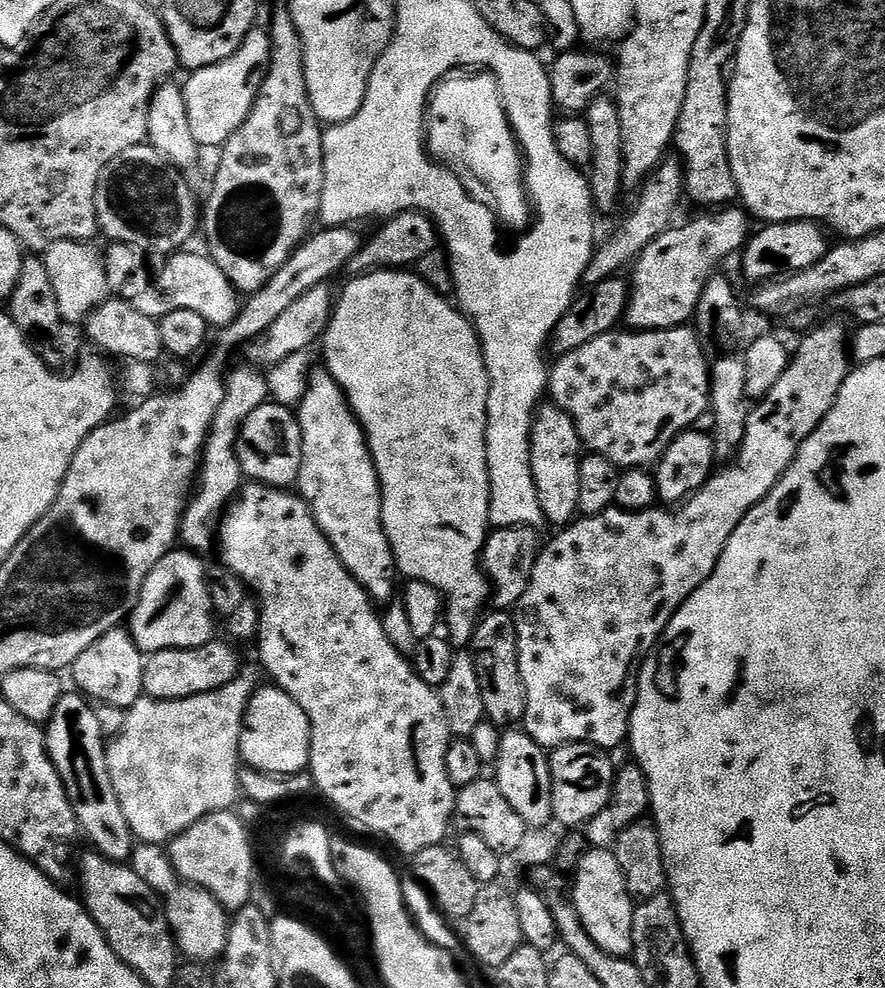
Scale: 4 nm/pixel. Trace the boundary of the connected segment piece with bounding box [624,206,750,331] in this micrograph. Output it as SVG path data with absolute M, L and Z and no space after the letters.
M724 206L711 214L700 215L704 216L681 228L665 229L635 259L624 319L629 329L652 331L687 325L693 319L702 290L717 275L716 267L731 252L739 253L749 239L750 217L743 207Z

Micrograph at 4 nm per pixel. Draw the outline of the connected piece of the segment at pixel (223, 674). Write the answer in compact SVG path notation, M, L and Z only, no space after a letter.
M214 638L198 648L170 648L151 653L144 663L143 688L149 699L181 700L202 693L216 692L241 675L240 658L231 643Z

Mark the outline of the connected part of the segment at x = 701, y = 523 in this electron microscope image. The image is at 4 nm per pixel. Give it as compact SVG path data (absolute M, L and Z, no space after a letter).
M824 324L821 328L816 326L805 336L808 337L797 348L794 348L794 355L791 357L786 374L782 374L782 378L770 390L770 394L749 411L745 438L735 461L713 471L710 479L693 496L689 496L683 504L672 511L669 511L667 507L657 506L647 508L644 512L627 512L613 506L602 514L585 516L561 527L557 531L560 533L549 544L547 541L541 547L538 558L534 562L534 574L530 574L530 586L526 586L526 594L522 594L522 598L518 598L514 609L516 629L518 630L518 666L522 674L522 682L526 686L526 714L522 721L522 730L530 738L534 738L534 742L538 742L538 746L542 746L545 750L551 750L561 748L563 744L592 744L596 748L611 750L629 739L632 711L636 705L636 687L640 684L640 671L644 661L652 655L656 645L659 644L660 637L663 636L670 618L674 618L674 614L686 602L686 598L690 598L690 594L694 594L694 590L698 590L698 586L702 586L702 582L706 582L706 578L710 578L710 574L714 574L730 534L734 534L734 530L742 522L742 518L746 518L746 514L750 514L750 510L754 510L754 506L758 506L758 502L765 500L770 494L770 490L774 490L774 486L786 474L786 470L796 461L796 455L800 453L800 448L806 442L806 438L810 438L810 434L814 434L814 430L818 430L818 426L824 421L826 414L830 414L830 410L846 382L850 371L850 336L849 333L844 333L843 326L840 324Z

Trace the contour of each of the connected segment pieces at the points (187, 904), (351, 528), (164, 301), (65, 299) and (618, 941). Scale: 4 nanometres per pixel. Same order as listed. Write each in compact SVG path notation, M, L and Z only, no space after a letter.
M137 843L132 850L130 866L150 890L154 890L160 898L168 927L176 938L176 947L184 952L189 961L209 962L219 961L224 955L227 946L229 930L229 913L216 901L204 888L197 888L195 884L189 884L177 876L174 866L170 862L167 851L159 844Z
M313 367L308 375L298 419L302 430L299 495L308 504L330 546L334 546L342 566L350 570L350 574L368 591L373 601L391 601L395 597L392 595L396 592L398 573L382 522L382 494L376 463L368 449L364 427L356 421L348 399L327 368Z
M134 249L131 253L134 268L122 298L130 302L132 307L140 307L143 313L156 311L166 315L186 308L197 311L211 327L228 325L241 310L239 293L210 256L188 251L178 250L166 257L156 254L151 257L152 263L146 263L147 255Z
M63 240L43 253L46 270L50 273L50 283L54 286L54 295L58 297L58 310L65 325L83 325L89 314L110 298L105 253L100 248L96 249L96 246L86 240Z
M611 847L592 848L584 857L574 864L576 877L572 880L570 899L578 910L578 918L594 938L595 945L611 956L627 956L632 954L632 931L634 930L634 901L626 890L626 878L622 878L622 866L618 866L618 858Z

